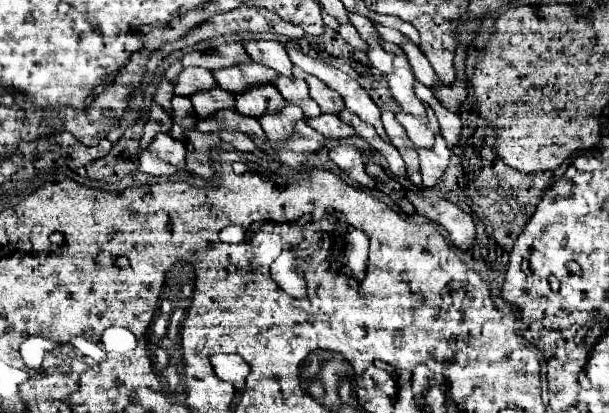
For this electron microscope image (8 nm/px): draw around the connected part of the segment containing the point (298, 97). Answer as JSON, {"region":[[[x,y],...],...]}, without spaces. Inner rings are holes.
{"region":[[[278,77],[278,81],[274,83],[274,87],[282,93],[282,97],[286,101],[290,101],[292,105],[302,107],[306,117],[318,117],[322,111],[318,107],[318,103],[308,95],[308,85],[306,81],[300,79],[288,79],[288,77]]]}

